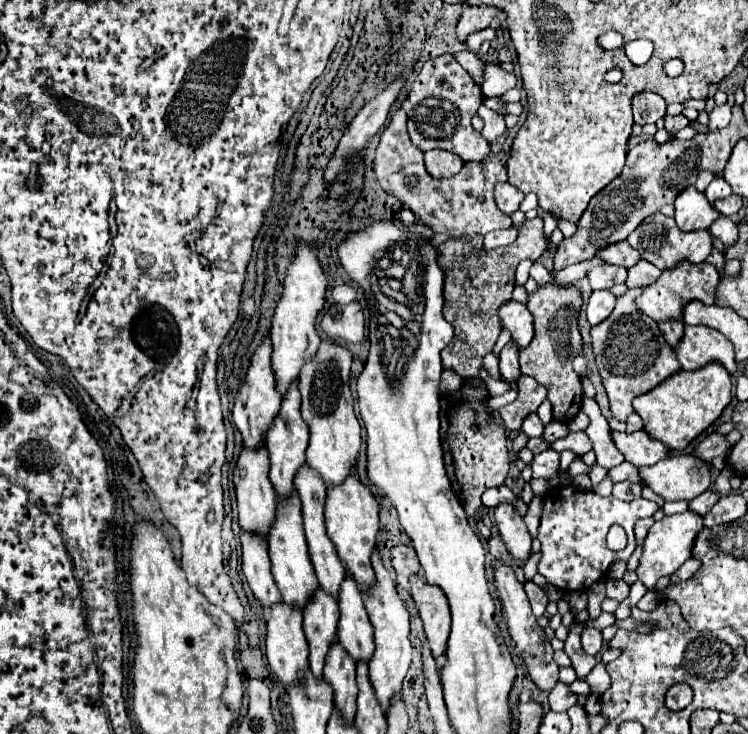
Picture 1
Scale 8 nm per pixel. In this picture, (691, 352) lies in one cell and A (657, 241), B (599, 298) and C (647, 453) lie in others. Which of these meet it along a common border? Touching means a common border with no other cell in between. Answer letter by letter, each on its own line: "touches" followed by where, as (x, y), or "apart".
A: apart
B: apart
C: apart

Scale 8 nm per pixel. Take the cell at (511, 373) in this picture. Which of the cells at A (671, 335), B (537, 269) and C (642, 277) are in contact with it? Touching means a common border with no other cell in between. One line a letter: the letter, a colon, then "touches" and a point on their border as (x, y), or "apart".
A: apart
B: apart
C: apart

